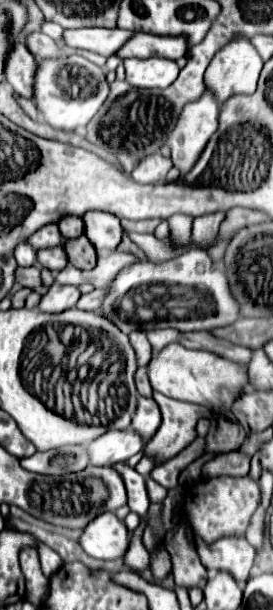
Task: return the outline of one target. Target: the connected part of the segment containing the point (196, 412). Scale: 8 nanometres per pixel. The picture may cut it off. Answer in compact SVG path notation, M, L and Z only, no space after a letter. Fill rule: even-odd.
M154 391L152 397L162 411L162 425L146 443L144 453L160 465L196 439L196 423L200 417L208 417L208 409L194 403L174 401L158 391Z

